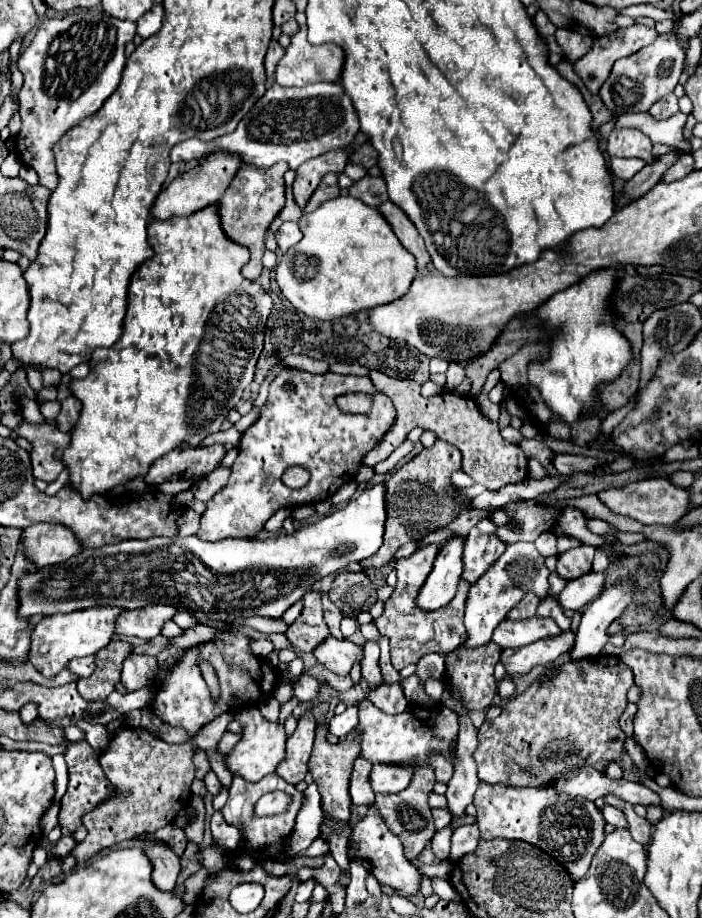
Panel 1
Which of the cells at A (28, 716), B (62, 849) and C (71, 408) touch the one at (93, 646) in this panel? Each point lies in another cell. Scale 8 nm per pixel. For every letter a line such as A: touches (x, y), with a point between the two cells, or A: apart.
A: apart
B: apart
C: apart

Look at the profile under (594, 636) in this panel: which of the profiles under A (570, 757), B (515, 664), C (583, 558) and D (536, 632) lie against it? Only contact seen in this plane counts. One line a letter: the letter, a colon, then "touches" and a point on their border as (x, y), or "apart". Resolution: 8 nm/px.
A: touches (586, 658)
B: touches (573, 643)
C: apart
D: apart

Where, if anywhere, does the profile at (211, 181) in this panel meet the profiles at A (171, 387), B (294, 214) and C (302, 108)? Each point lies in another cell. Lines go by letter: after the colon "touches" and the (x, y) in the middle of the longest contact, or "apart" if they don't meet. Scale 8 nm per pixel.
A: touches (183, 216)
B: apart
C: touches (236, 155)

